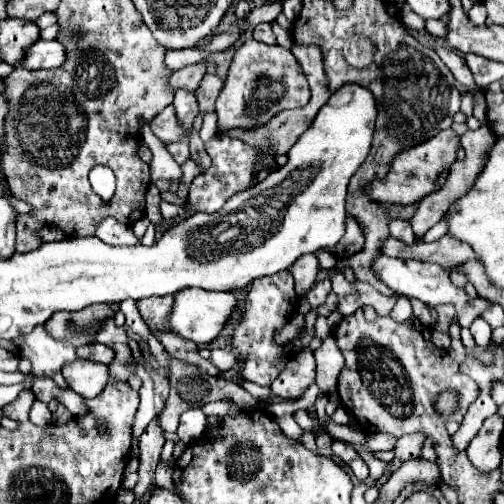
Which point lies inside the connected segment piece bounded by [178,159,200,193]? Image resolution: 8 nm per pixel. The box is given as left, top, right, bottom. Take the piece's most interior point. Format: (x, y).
(190, 169)

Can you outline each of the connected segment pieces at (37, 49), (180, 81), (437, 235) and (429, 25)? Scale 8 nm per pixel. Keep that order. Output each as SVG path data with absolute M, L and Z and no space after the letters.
M40 39L38 43L32 45L32 49L28 49L22 65L30 71L34 69L54 69L64 65L66 61L66 49L64 45L60 45L60 41L44 41Z
M196 63L196 65L186 65L180 71L174 71L174 75L170 79L172 81L170 85L174 89L184 87L188 91L196 91L198 85L200 85L200 81L202 81L202 77L204 77L204 73L206 73L206 65L208 63Z
M442 218L436 225L430 228L426 234L421 238L422 242L433 242L437 241L448 232L448 224L445 218Z
M425 20L425 29L434 37L445 37L448 33L445 24L440 20Z

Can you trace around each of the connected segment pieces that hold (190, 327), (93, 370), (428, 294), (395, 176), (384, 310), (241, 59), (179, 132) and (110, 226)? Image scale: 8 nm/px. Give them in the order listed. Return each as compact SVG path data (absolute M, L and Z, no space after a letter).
M184 289L174 295L176 303L170 313L170 327L176 335L182 335L198 345L212 343L224 329L224 325L230 321L234 307L238 303L234 293L212 293L204 289Z
M74 359L72 363L64 365L62 373L70 389L76 391L84 399L92 399L100 395L104 385L108 383L108 365L98 361Z
M380 255L374 263L374 271L378 273L378 277L390 287L394 289L398 295L408 295L414 299L420 299L422 303L426 303L428 307L436 307L442 303L450 303L456 307L456 317L460 327L470 327L474 319L478 319L484 311L488 311L492 307L492 303L488 303L488 299L484 297L470 297L464 289L456 287L446 269L442 269L436 263L422 263L422 261L404 261L404 259L396 259L396 257L388 257L388 255Z
M446 129L432 137L430 141L416 145L408 151L402 151L394 157L392 169L384 181L372 181L366 187L366 193L372 195L374 201L380 203L400 203L400 205L411 205L424 199L426 195L438 191L438 177L452 167L452 163L458 159L460 149L460 135L454 133L454 129Z
M334 269L330 271L332 277L332 291L338 297L336 309L342 315L352 315L360 307L372 307L378 315L390 315L394 303L398 297L386 297L378 293L370 283L348 281L342 273L336 273Z
M250 39L236 51L228 69L228 77L224 81L224 89L216 99L218 131L256 129L260 125L266 125L276 113L284 109L304 107L308 101L310 89L292 51Z
M168 105L162 113L158 113L158 115L152 119L150 129L152 129L152 133L154 133L162 143L174 143L174 141L184 139L184 135L192 135L192 129L190 129L190 131L184 131L184 127L180 125L180 121L176 121L174 105Z
M106 217L94 233L98 239L110 243L110 245L138 245L138 237L134 235L130 225L124 225L120 221L114 221L114 217Z

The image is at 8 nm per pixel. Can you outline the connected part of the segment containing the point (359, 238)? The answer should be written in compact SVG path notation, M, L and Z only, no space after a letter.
M348 217L344 237L340 239L340 243L336 247L326 249L326 251L330 251L336 259L346 259L346 257L358 253L362 247L364 247L364 233L362 233L358 221L354 217Z

